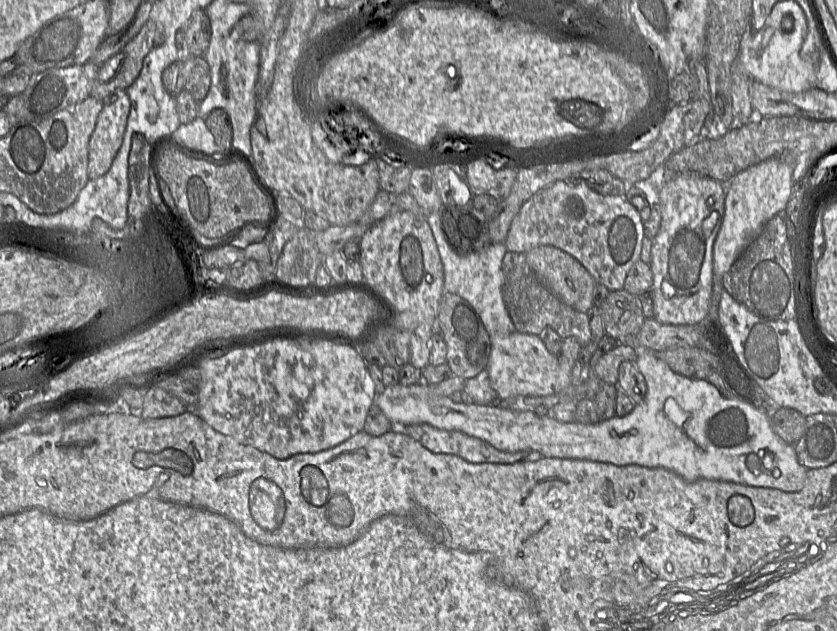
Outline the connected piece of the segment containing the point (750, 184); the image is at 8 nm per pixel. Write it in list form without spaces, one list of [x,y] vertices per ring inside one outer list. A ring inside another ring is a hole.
[[[767,159],[752,165],[729,181],[724,218],[713,245],[713,283],[722,282],[724,274],[761,233],[766,223],[785,209],[792,186],[792,167],[782,159]]]

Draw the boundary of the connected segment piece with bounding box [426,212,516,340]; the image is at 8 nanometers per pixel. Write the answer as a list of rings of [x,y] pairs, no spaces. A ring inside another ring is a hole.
[[[431,212],[426,220],[432,230],[443,265],[444,292],[456,294],[470,303],[479,315],[490,340],[494,335],[509,335],[516,328],[507,312],[501,287],[504,281],[502,260],[507,252],[504,243],[490,244],[480,251],[457,254],[448,244],[441,227],[439,212]]]

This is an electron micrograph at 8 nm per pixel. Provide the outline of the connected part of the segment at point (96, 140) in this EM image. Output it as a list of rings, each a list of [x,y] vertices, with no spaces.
[[[117,89],[104,98],[95,128],[88,145],[88,179],[96,179],[104,175],[111,167],[123,141],[127,120],[130,113],[130,98],[124,89]]]

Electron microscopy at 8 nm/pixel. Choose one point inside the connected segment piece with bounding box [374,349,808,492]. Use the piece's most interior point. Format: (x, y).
(684, 425)

